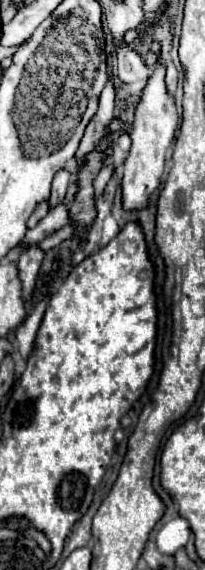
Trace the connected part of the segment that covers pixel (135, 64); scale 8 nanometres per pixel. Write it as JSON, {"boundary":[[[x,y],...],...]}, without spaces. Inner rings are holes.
{"boundary":[[[126,44],[118,46],[116,50],[118,50],[118,78],[124,84],[134,84],[138,80],[146,80],[148,68],[144,66],[140,54],[136,54]]]}

